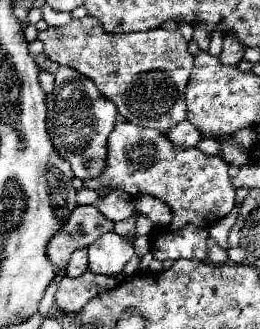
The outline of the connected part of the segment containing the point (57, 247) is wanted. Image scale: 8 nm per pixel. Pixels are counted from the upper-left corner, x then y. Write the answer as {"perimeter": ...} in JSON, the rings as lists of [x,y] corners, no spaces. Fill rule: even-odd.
{"perimeter":[[[78,206],[66,220],[64,228],[60,228],[50,240],[48,256],[58,268],[64,268],[74,250],[90,246],[100,234],[110,232],[112,228],[114,224],[108,222],[96,206]]]}

